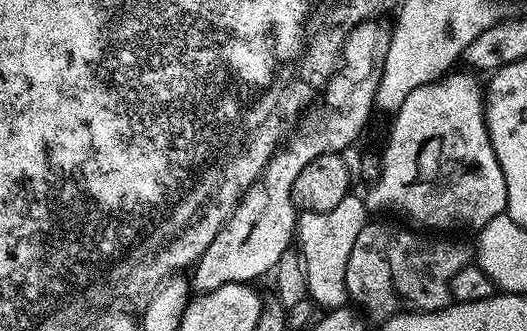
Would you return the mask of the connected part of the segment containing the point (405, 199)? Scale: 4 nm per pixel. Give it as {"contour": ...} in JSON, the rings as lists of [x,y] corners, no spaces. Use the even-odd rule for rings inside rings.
{"contour":[[[459,70],[445,74],[433,84],[418,86],[418,90],[413,90],[406,102],[402,102],[394,116],[396,121],[392,124],[388,145],[382,148],[380,177],[371,181],[369,188],[372,189],[366,195],[369,213],[393,212],[404,219],[401,221],[436,234],[452,234],[455,228],[469,228],[476,234],[490,222],[490,218],[507,213],[506,178],[488,137],[482,84],[476,81],[479,79],[475,75],[467,75]]]}

